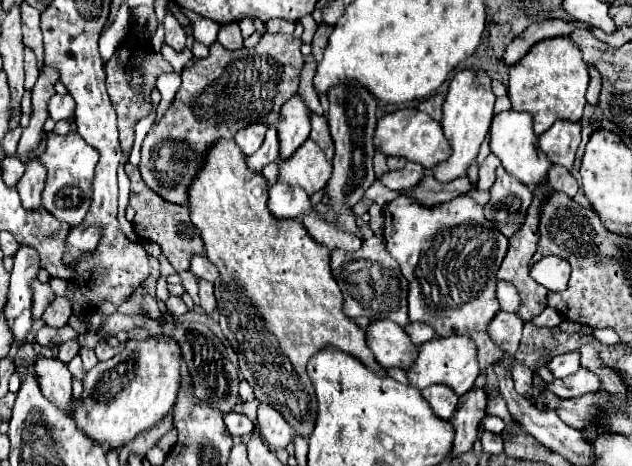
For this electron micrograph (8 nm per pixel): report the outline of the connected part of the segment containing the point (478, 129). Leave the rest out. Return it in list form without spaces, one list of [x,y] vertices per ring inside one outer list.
[[[469,68],[453,76],[443,104],[443,120],[441,120],[443,134],[451,146],[451,156],[439,162],[437,166],[433,166],[433,176],[437,182],[449,184],[455,178],[467,176],[467,170],[471,162],[477,158],[479,146],[489,132],[491,118],[493,118],[493,104],[495,104],[495,94],[491,90],[491,78],[483,70]]]

